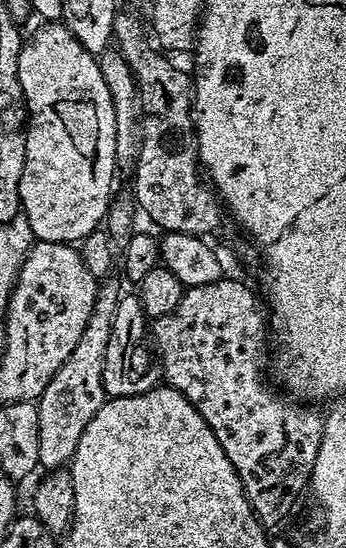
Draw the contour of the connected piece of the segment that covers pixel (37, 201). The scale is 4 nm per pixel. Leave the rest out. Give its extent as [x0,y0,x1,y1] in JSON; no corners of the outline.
[19,21,115,244]

